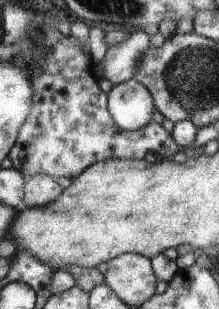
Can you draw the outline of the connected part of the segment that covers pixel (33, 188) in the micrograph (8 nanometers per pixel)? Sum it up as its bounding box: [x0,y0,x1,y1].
[24,174,64,207]

